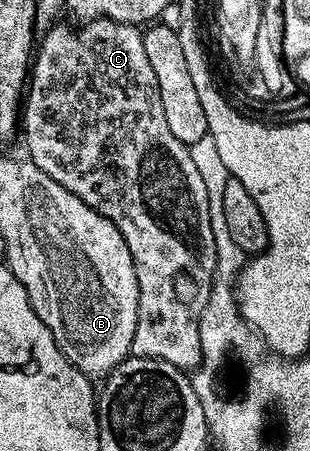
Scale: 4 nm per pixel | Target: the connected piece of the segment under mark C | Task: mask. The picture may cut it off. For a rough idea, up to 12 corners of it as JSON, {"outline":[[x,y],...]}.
{"outline":[[141,28],[43,32],[22,139],[122,233],[131,354],[185,373],[216,272],[206,184]]}

